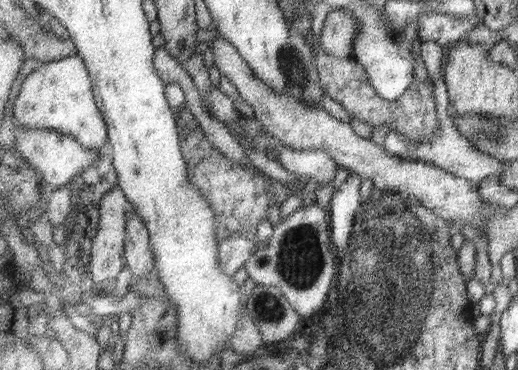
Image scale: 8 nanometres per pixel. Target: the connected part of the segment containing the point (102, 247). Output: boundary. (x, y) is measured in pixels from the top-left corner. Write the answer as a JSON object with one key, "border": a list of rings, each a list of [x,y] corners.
{"border":[[[120,186],[114,188],[102,198],[98,234],[91,246],[87,247],[88,259],[92,259],[92,261],[88,261],[88,267],[92,267],[90,271],[92,271],[94,281],[108,283],[110,279],[113,281],[116,275],[122,273],[126,263],[125,247],[129,215],[133,215],[133,213],[137,213],[137,209]]]}

